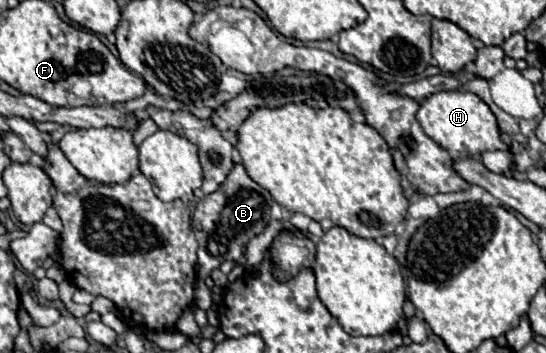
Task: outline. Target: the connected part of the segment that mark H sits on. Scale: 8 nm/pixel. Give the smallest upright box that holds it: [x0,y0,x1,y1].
[418,90,508,156]

